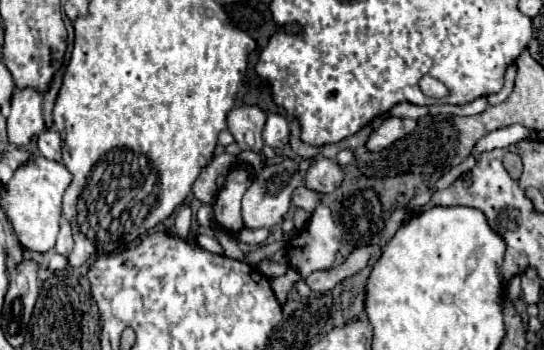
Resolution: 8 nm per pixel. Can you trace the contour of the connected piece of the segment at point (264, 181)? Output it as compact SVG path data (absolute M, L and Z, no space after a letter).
M284 159L276 165L266 165L264 169L256 171L254 181L250 185L250 189L244 193L242 199L242 217L248 229L258 229L258 227L274 227L278 223L282 223L284 215L290 209L290 199L292 193L304 185L304 171L300 171L300 159Z

